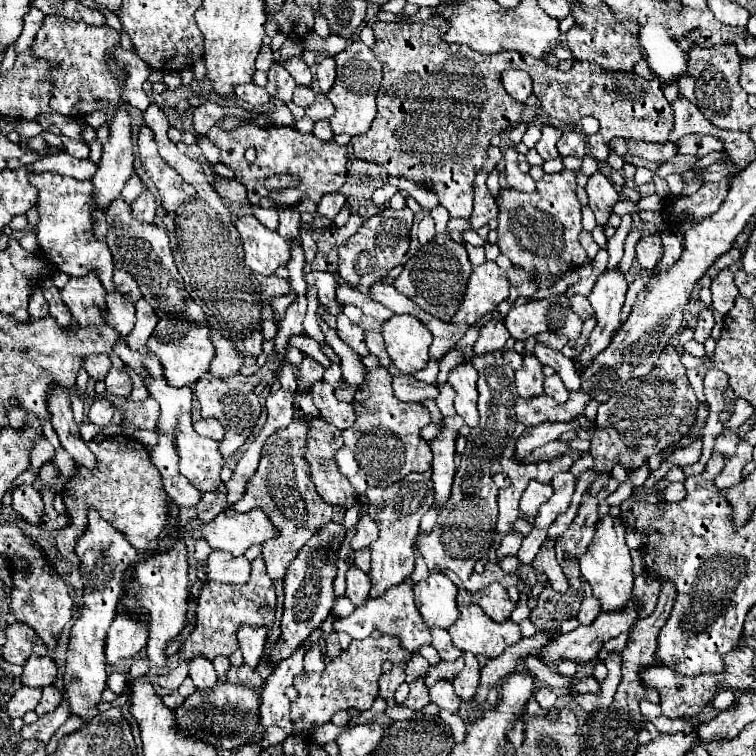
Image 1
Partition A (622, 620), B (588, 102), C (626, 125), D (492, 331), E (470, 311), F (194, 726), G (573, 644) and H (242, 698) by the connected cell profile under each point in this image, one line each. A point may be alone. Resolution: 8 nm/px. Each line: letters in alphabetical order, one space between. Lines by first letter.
A G
B C
D
E
F H

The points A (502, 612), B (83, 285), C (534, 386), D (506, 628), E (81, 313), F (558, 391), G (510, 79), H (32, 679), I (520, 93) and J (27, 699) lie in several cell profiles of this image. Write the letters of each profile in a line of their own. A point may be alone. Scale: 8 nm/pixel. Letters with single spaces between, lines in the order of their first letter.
A
B E
C
D
F
G I
H
J

